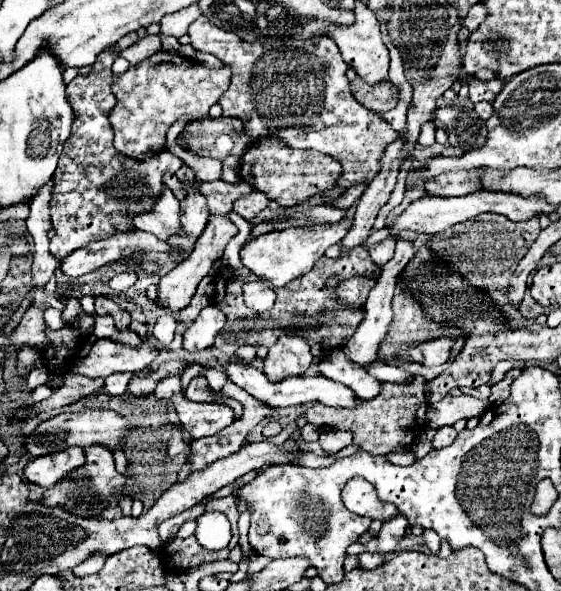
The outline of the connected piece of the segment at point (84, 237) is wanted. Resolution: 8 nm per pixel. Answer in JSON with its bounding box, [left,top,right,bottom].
[50,46,184,260]

